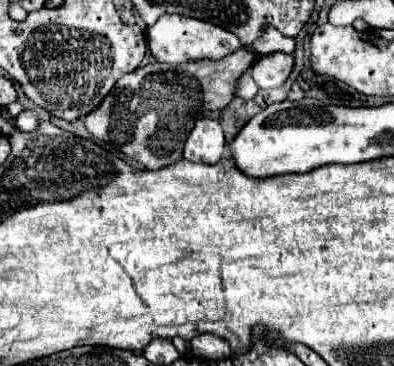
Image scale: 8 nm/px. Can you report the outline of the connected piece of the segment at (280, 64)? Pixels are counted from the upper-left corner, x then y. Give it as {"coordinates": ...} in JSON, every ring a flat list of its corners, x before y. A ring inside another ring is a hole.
{"coordinates":[[273,52,273,54,261,56,261,60,253,64,251,76,259,88,269,90,269,88,283,86,291,70,293,70,293,56,283,52]]}

